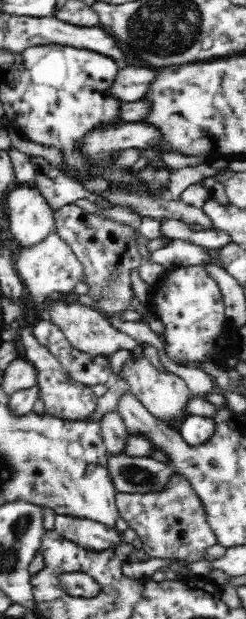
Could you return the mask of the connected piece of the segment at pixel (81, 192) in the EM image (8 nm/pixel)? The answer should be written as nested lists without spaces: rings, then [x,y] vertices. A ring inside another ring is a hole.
[[[32,156],[31,164],[35,168],[37,191],[47,201],[53,214],[65,205],[73,204],[75,200],[82,199],[95,202],[99,208],[115,208],[118,205],[103,200],[96,193],[89,193],[81,183],[73,180],[61,169],[49,164],[42,156]]]

